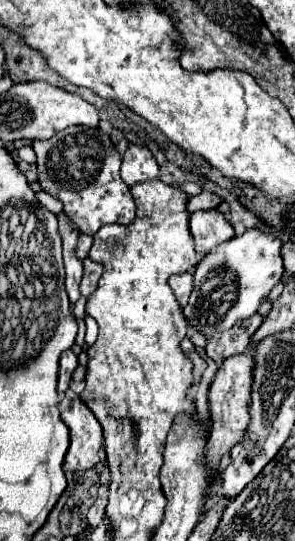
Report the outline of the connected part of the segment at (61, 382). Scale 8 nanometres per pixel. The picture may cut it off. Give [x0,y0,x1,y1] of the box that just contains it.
[58,349,78,393]

